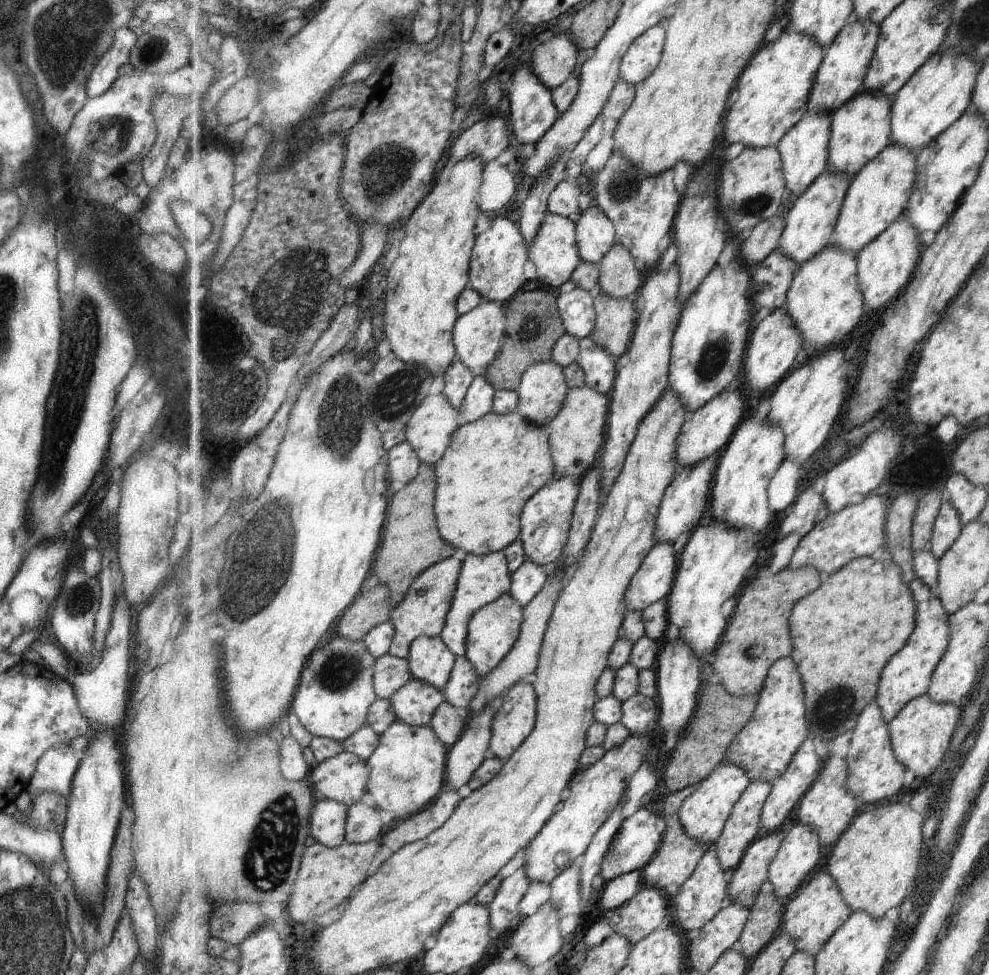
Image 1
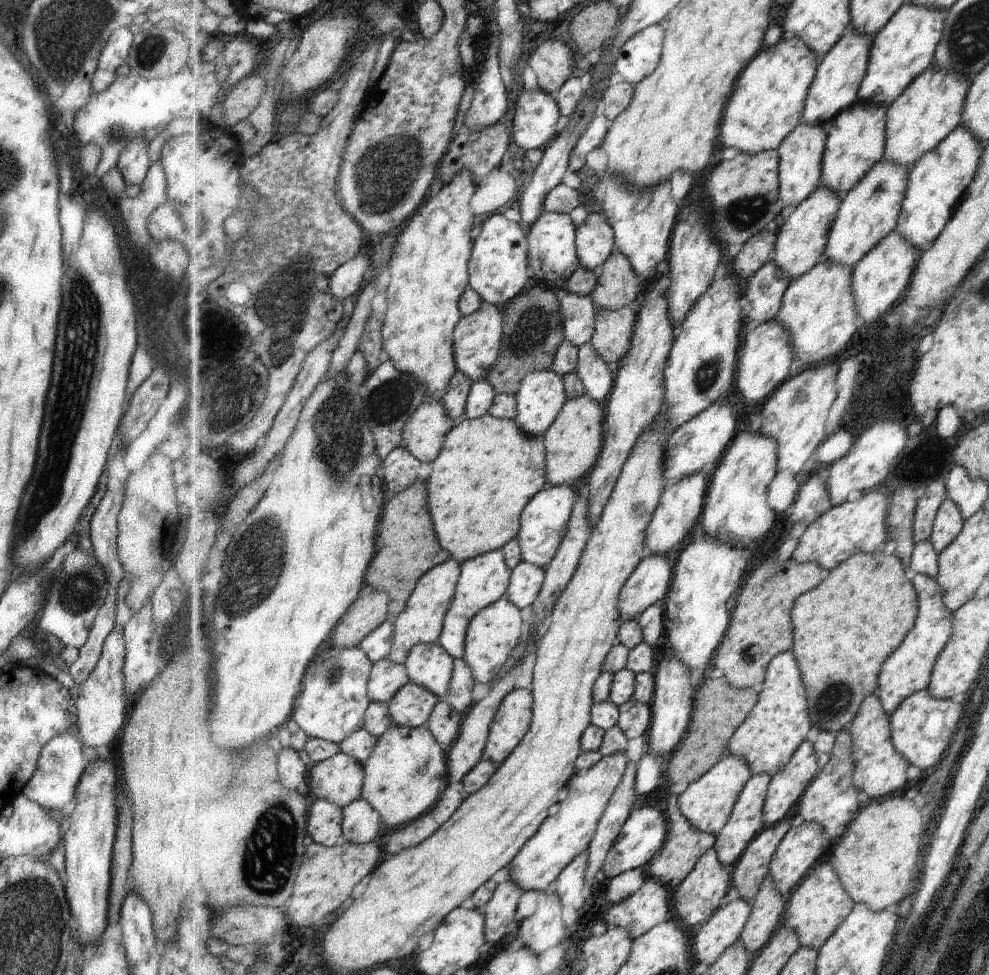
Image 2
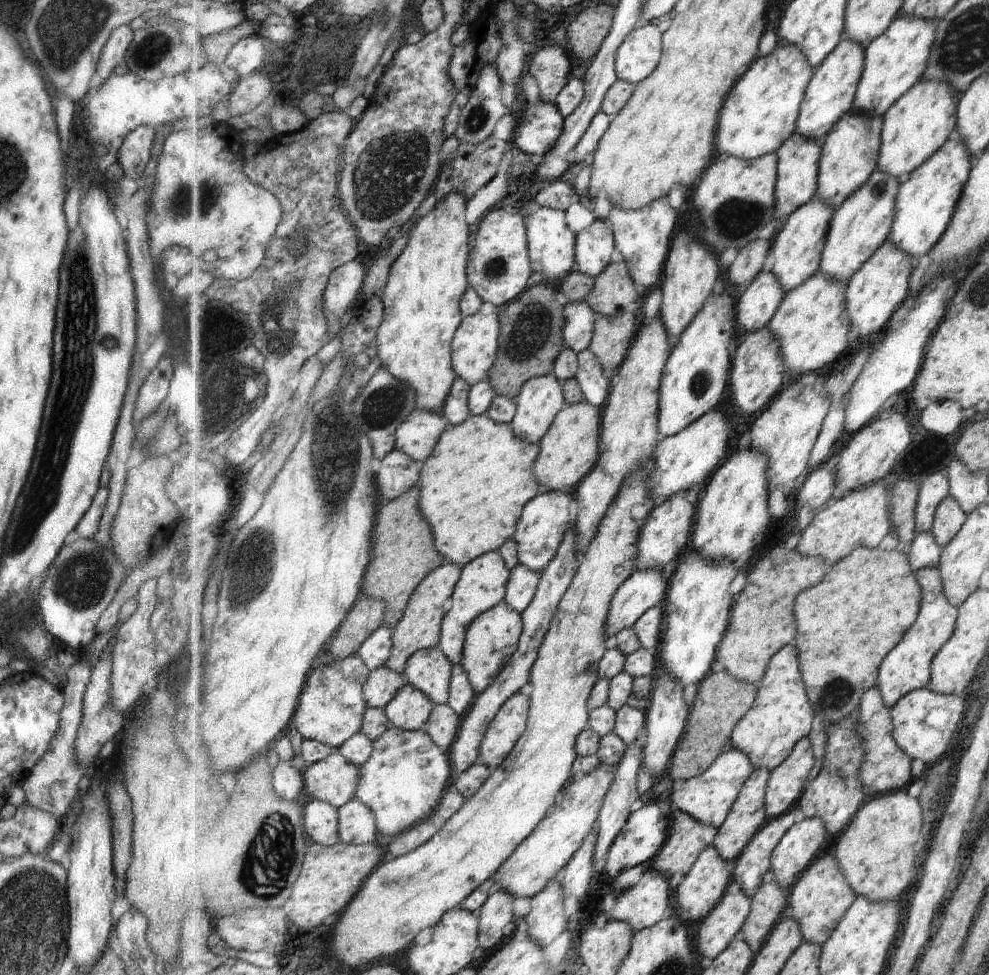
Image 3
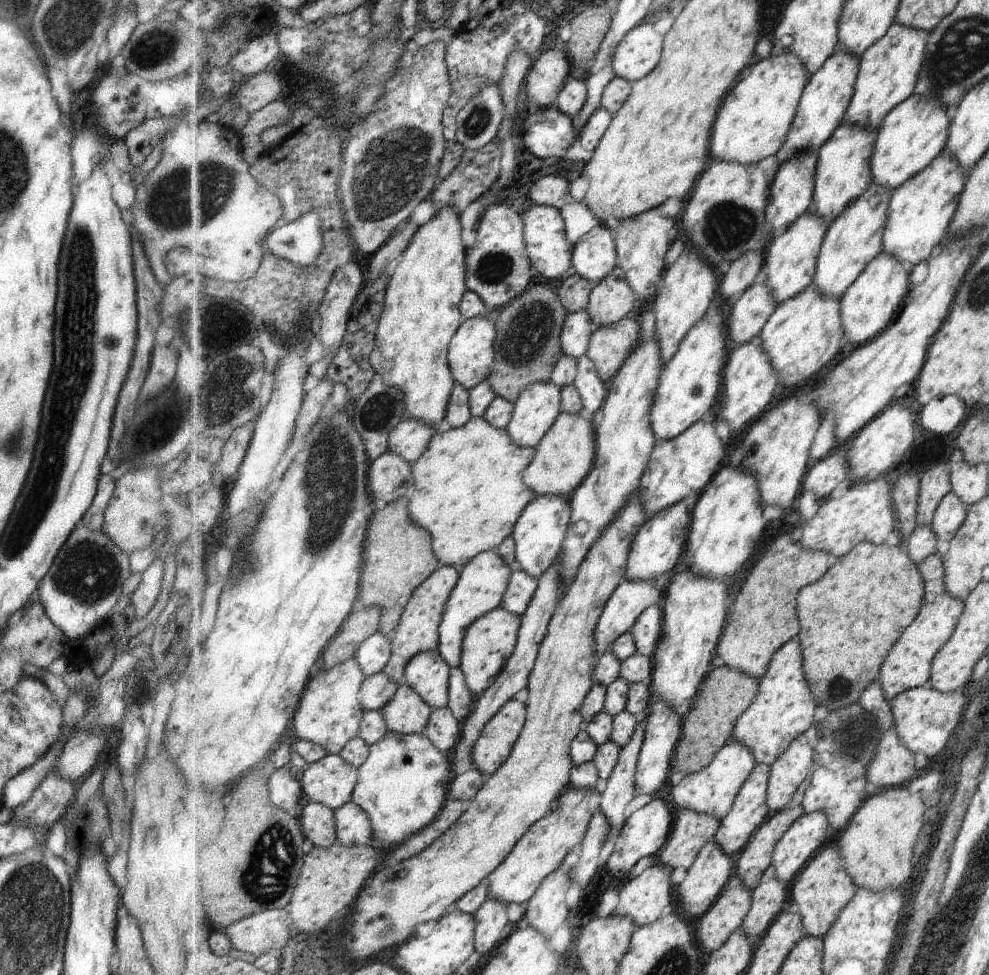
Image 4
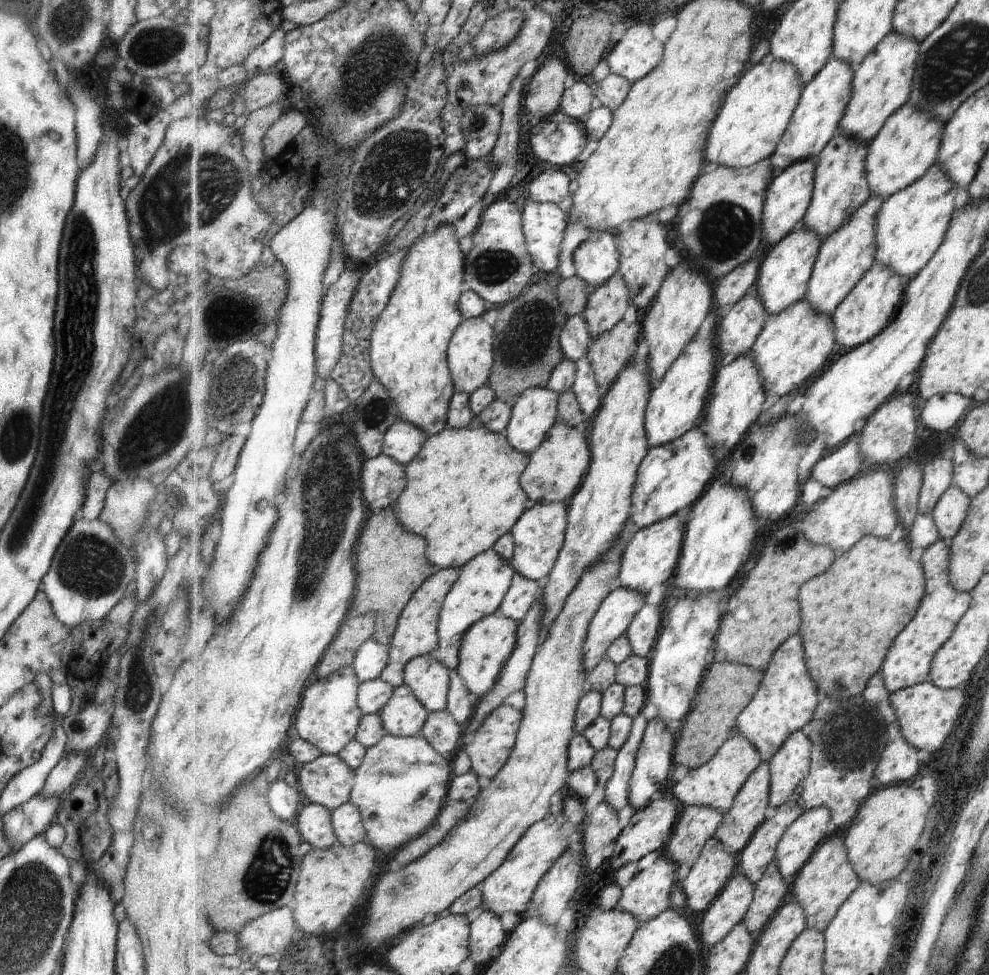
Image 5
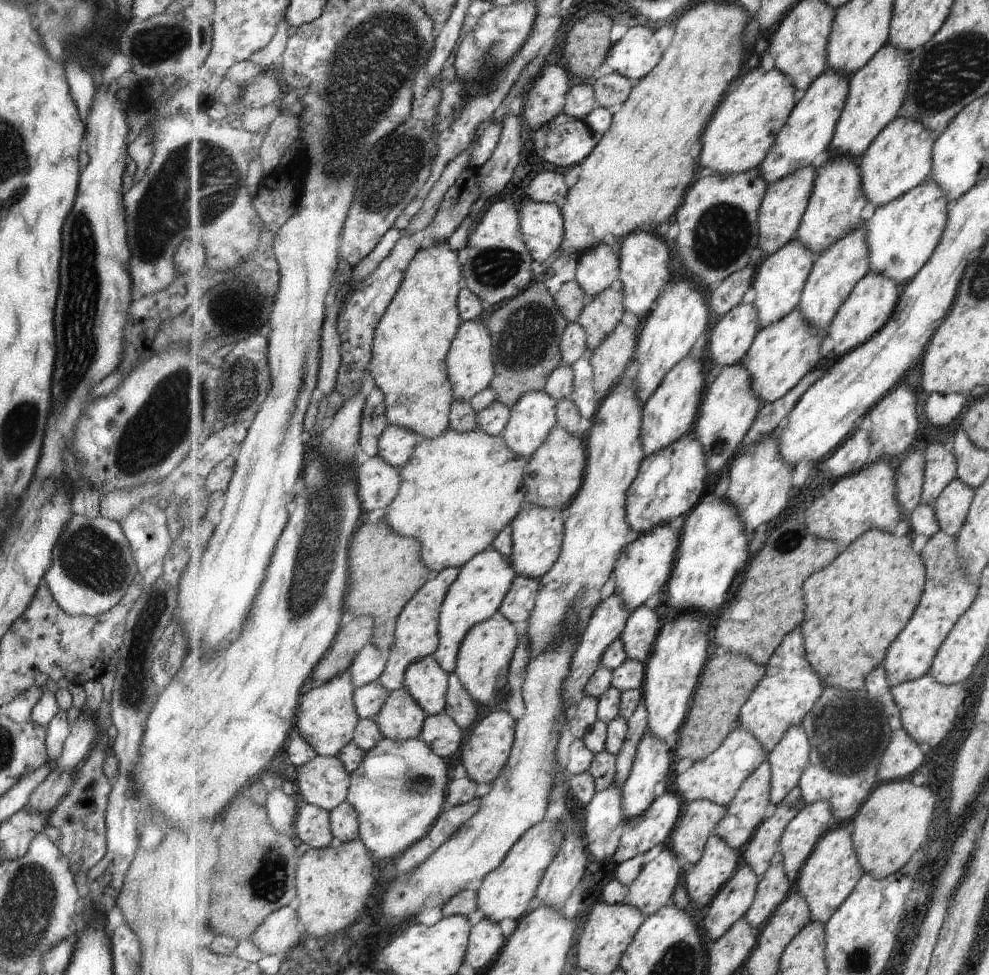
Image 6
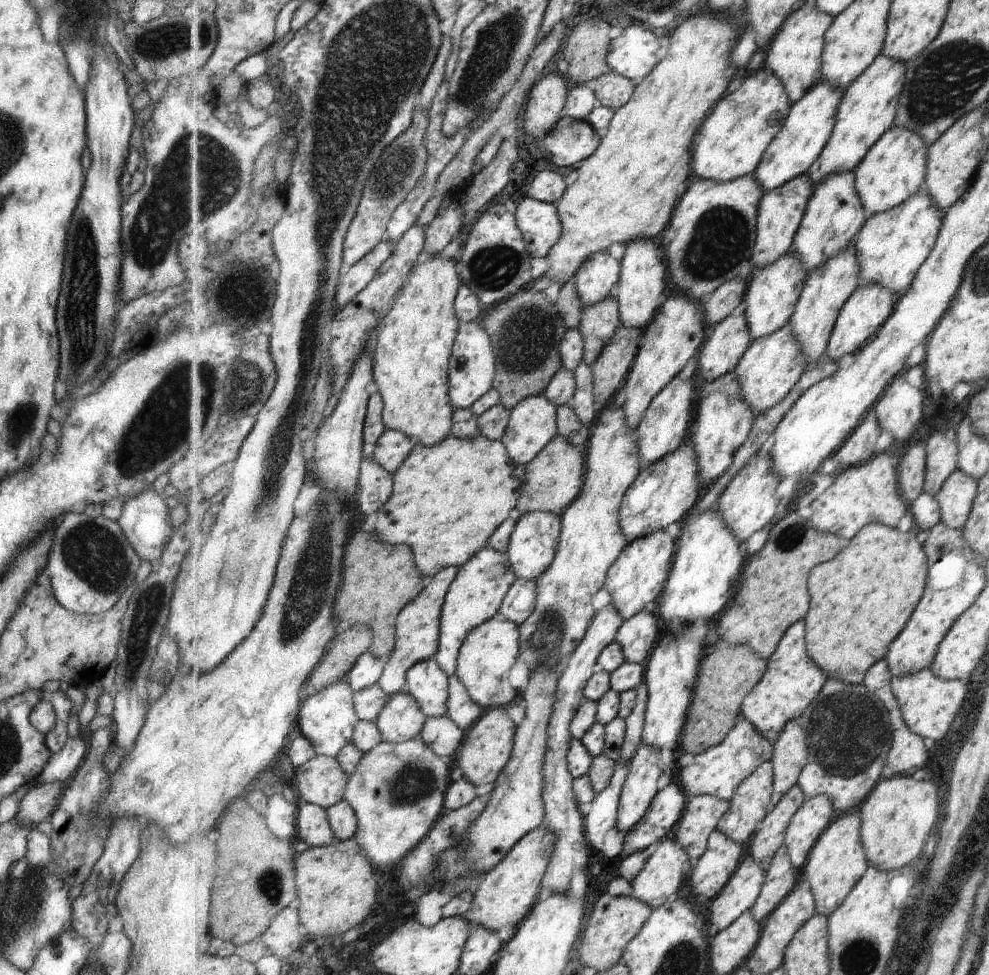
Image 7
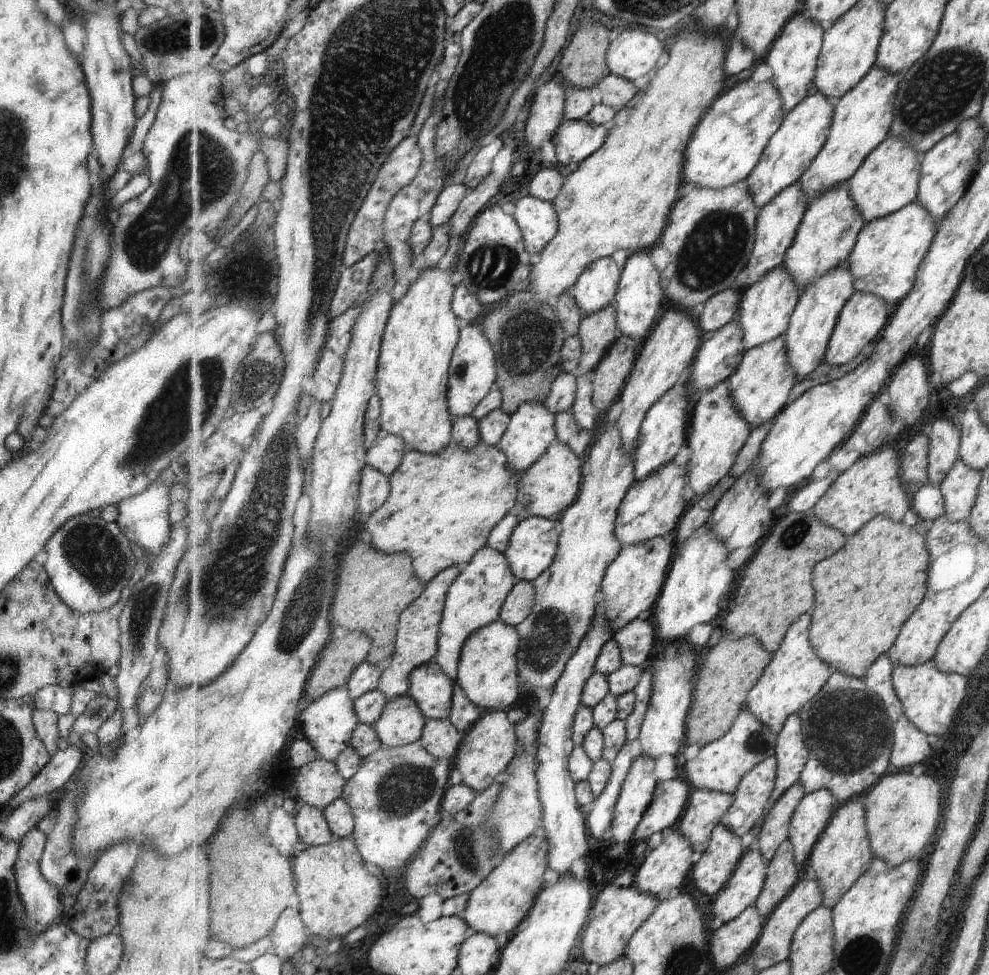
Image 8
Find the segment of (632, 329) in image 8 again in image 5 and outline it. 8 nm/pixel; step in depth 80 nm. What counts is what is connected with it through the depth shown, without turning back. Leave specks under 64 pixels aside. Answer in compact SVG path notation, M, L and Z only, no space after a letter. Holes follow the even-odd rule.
M651 215L641 218L641 220L625 223L614 235L618 250L621 250L620 274L628 284L632 304L637 309L652 306L665 283L665 278L671 272L669 266L663 262L667 250L671 248L669 240L667 240L668 229L657 220L655 215Z

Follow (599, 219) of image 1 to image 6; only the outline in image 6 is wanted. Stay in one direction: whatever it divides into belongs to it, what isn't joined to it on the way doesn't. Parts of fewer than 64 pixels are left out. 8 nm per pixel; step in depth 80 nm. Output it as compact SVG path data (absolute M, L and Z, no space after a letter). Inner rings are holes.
M600 243L580 254L576 281L589 298L608 290L615 280L620 280L619 258L609 244Z

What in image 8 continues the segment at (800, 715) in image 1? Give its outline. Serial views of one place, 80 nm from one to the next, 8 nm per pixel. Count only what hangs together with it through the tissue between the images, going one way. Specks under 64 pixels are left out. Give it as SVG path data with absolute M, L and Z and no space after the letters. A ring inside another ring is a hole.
M809 613L789 627L780 649L773 655L772 663L748 694L745 709L777 734L784 729L789 717L797 715L825 688L835 671L820 655L815 654L810 643L811 624L812 614Z

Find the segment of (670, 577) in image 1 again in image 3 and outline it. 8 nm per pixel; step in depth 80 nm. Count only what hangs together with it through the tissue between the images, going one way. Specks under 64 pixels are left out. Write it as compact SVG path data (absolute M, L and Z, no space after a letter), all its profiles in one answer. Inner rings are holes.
M639 569L625 581L612 600L608 618L609 641L623 629L634 626L650 608L665 602L669 579L657 569Z

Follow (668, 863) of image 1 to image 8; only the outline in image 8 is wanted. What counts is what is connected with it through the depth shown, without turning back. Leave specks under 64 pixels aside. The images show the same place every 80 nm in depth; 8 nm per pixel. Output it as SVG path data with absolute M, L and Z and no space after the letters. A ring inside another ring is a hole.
M707 789L692 791L677 828L687 838L695 852L703 854L708 849L713 829L732 808L735 799L735 795L719 791Z

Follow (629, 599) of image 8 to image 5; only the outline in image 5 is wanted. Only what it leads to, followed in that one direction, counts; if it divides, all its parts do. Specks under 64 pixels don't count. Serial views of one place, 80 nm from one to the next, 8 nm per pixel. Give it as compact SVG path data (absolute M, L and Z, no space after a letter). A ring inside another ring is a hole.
M675 515L649 528L637 529L623 552L619 574L621 587L646 596L655 584L667 584L667 580L671 580L671 576L675 575L677 564L680 564L679 558L684 549L685 526L686 524L679 520L679 516Z

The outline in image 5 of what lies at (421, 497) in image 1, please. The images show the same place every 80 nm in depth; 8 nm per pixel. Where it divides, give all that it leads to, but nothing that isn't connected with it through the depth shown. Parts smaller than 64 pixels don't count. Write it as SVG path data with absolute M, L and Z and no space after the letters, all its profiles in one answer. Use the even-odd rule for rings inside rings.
M394 506L373 513L366 523L365 530L361 532L361 541L357 542L357 594L353 594L352 608L355 608L359 614L376 614L374 638L383 646L391 645L405 606L408 606L421 586L440 570L429 562L427 553L427 540L419 534L408 532L401 526Z

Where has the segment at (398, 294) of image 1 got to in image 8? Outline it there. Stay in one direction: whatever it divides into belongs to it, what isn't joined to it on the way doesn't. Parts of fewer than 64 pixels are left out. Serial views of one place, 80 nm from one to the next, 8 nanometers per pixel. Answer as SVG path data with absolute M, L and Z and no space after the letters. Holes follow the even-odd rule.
M438 267L423 269L419 278L391 309L388 325L382 338L375 392L382 400L380 425L383 433L401 435L413 449L427 454L441 452L452 442L454 416L448 403L450 368L457 343L460 340L462 321L453 310L456 286L451 284L451 271Z

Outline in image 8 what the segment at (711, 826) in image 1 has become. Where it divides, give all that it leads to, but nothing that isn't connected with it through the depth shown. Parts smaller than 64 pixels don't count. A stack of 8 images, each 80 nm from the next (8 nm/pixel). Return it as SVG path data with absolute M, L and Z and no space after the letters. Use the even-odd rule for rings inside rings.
M745 709L724 737L704 745L694 759L684 762L687 782L691 784L693 790L707 789L735 795L740 782L750 770L764 760L776 756L777 743L778 734Z

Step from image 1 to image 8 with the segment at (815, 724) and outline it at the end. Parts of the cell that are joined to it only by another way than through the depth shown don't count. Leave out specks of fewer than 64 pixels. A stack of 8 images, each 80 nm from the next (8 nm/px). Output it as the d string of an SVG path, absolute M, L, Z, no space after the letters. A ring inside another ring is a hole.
M887 515L875 517L857 534L848 537L843 549L822 560L813 571L817 606L811 612L810 643L815 654L834 670L864 679L875 661L881 655L889 654L904 624L924 601L928 593L930 556L926 537L921 536L915 526L903 526Z

